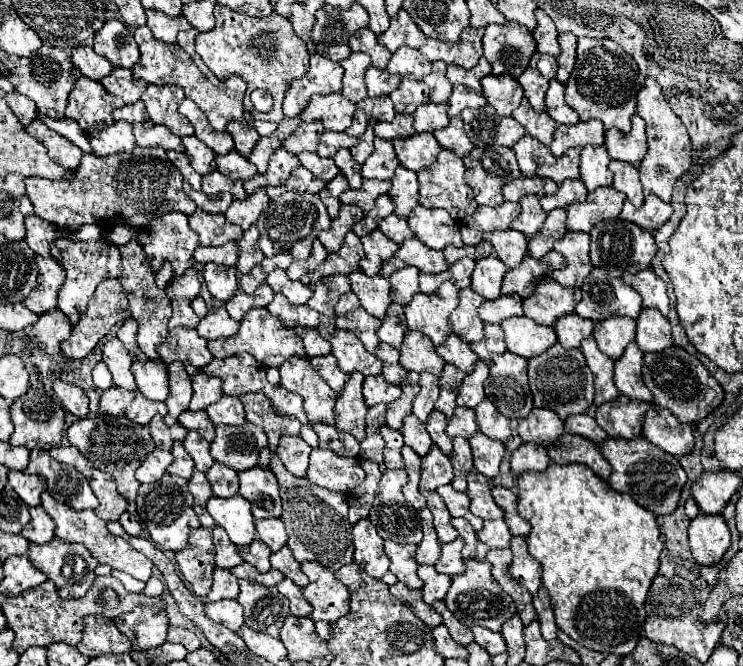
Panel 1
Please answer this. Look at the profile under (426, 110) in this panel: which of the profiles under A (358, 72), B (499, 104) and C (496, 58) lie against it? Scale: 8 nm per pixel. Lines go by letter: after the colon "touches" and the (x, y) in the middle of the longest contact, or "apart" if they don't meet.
A: apart
B: apart
C: apart

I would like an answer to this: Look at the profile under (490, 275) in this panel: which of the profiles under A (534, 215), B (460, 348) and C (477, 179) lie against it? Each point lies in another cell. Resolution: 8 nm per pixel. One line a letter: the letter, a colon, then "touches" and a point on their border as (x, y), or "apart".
A: apart
B: apart
C: apart

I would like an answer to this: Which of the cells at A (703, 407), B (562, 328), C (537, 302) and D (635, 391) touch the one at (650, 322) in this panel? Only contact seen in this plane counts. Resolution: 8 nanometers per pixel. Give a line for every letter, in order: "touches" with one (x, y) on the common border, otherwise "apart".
A: touches (658, 351)
B: apart
C: apart
D: touches (639, 347)

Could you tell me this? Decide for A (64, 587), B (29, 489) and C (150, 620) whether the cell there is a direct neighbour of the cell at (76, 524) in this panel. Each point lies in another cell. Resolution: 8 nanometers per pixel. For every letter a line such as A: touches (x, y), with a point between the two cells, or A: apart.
A: touches (81, 544)
B: touches (41, 497)
C: apart

